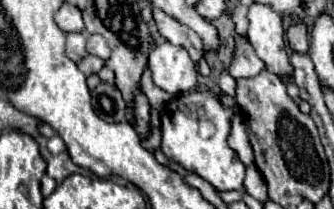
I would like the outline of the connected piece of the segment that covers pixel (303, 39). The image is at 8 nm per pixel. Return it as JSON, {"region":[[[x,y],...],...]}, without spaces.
{"region":[[[296,23],[288,29],[288,41],[290,41],[290,49],[294,53],[308,53],[308,35],[306,35],[306,25],[304,23]]]}

